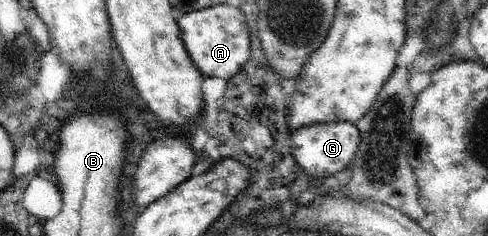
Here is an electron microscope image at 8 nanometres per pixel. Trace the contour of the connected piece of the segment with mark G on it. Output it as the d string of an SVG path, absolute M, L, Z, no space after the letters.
M326 122L299 127L291 133L291 154L302 173L330 177L346 168L361 142L359 129L350 122Z

